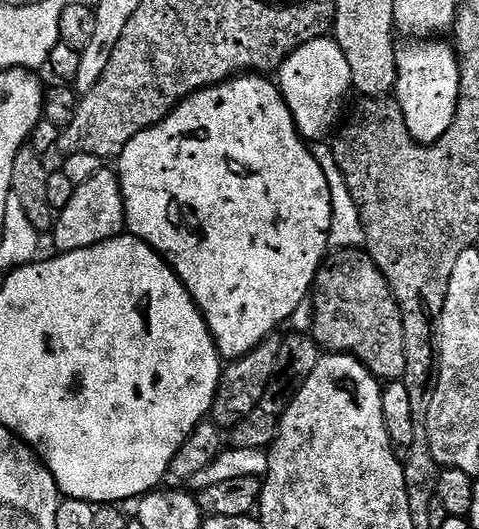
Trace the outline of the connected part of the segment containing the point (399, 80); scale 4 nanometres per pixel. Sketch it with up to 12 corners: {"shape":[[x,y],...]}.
{"shape":[[408,41],[396,53],[402,127],[431,145],[460,100],[451,42]]}

